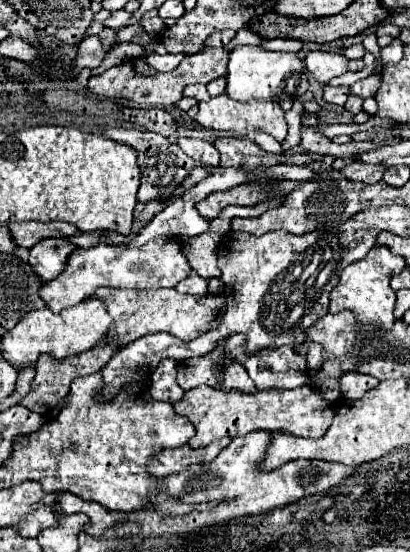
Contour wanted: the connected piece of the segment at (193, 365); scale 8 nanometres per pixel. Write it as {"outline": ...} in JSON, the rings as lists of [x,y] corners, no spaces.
{"outline":[[[221,339],[217,343],[217,347],[203,355],[203,357],[195,357],[189,361],[181,361],[179,363],[179,375],[177,375],[177,383],[187,391],[199,383],[205,383],[213,389],[239,389],[245,393],[253,393],[255,385],[251,381],[251,377],[245,373],[245,367],[233,359],[233,357],[225,357],[225,341]]]}

